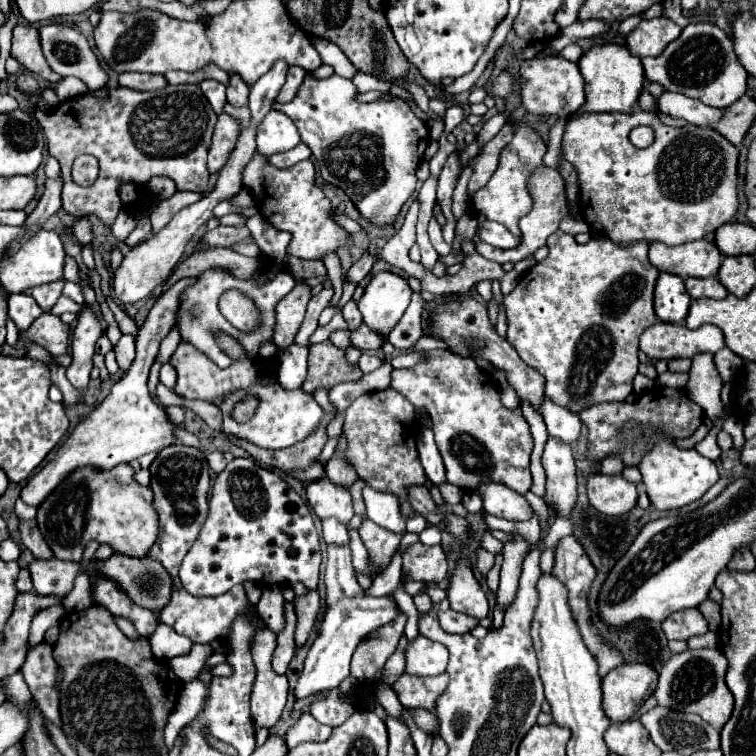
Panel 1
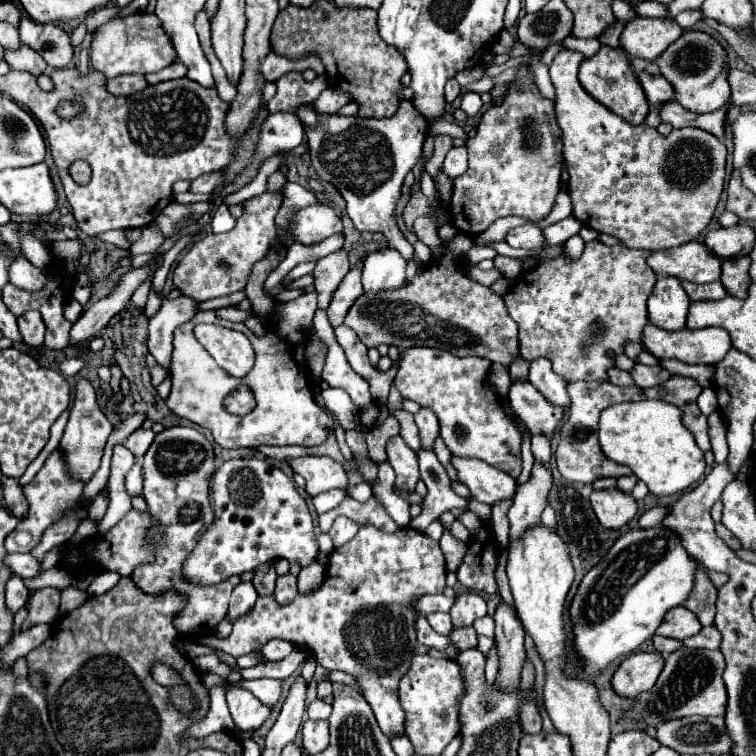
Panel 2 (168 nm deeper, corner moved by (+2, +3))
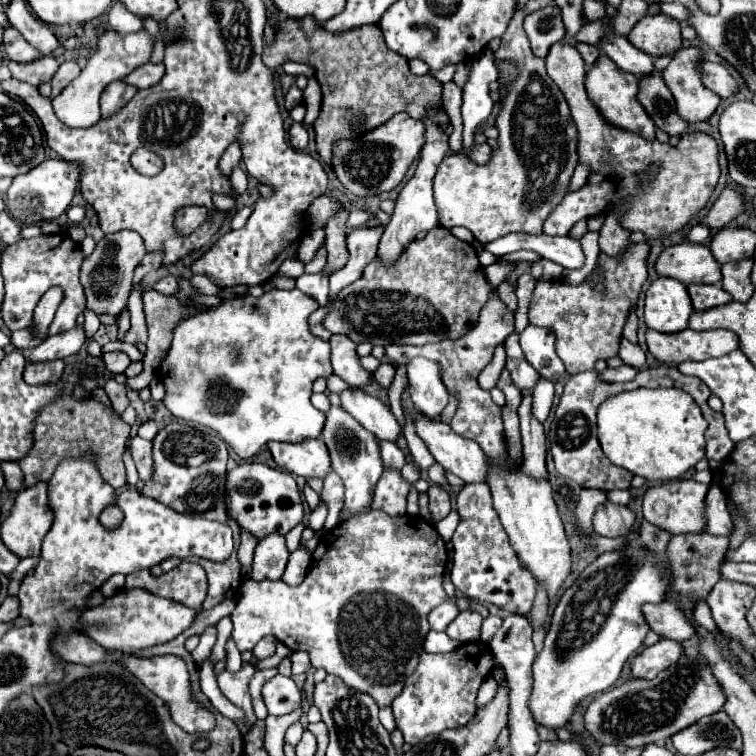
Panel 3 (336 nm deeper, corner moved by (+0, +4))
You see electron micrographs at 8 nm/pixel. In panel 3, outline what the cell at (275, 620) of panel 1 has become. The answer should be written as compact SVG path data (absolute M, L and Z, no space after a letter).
M270 534L262 538L254 552L254 580L280 580L288 562L286 538L280 534Z

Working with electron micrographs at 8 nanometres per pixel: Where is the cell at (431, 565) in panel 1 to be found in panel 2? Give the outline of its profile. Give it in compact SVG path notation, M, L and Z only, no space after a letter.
M362 525L358 535L330 555L326 579L316 593L298 595L286 607L278 607L274 597L258 597L250 617L236 621L234 631L226 639L204 635L198 639L214 651L224 651L232 657L248 655L260 649L266 641L280 637L294 645L308 645L318 657L318 663L328 671L344 671L358 679L366 701L370 703L376 721L386 737L402 737L404 713L398 701L398 683L410 667L416 651L416 613L410 609L414 597L426 593L442 593L446 583L444 555L438 541L410 527L398 533L382 533L372 525Z

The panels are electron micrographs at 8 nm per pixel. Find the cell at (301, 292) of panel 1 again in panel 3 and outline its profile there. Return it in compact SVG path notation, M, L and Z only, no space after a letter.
M146 290L142 296L142 304L148 326L148 350L144 356L142 374L126 382L126 386L134 392L140 392L152 382L156 370L160 368L160 360L164 360L164 352L168 352L172 324L176 324L176 320L184 318L190 312L190 308L180 308L174 296L164 296L156 290Z

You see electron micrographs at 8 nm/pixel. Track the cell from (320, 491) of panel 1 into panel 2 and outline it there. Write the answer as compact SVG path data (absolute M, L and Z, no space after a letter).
M300 457L292 459L290 467L306 479L306 493L310 497L332 489L344 489L348 485L344 467L330 457Z

